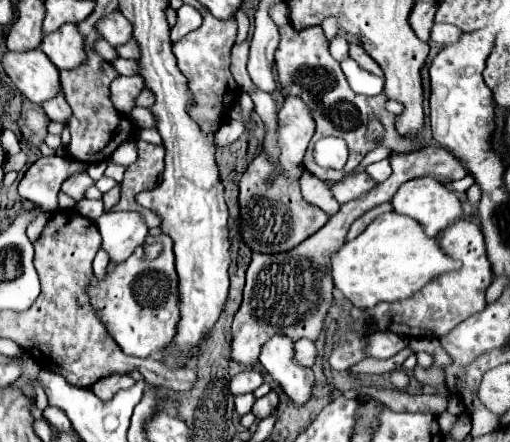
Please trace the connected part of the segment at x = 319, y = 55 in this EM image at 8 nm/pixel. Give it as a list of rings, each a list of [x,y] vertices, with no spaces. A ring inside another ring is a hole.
[[[290,23],[282,25],[280,27],[280,45],[276,49],[276,71],[278,71],[278,81],[282,85],[282,95],[284,97],[288,97],[288,95],[300,97],[308,105],[308,109],[312,109],[312,115],[314,115],[314,121],[316,121],[316,133],[314,133],[308,149],[306,149],[304,167],[312,175],[320,177],[322,181],[338,181],[338,179],[342,179],[344,175],[348,175],[350,171],[354,171],[360,165],[360,161],[364,159],[364,155],[368,151],[374,149],[376,143],[366,139],[366,127],[368,127],[370,119],[380,119],[382,121],[382,125],[386,129],[386,139],[390,139],[390,151],[392,153],[404,153],[404,151],[412,151],[414,149],[416,139],[398,137],[396,135],[396,131],[392,127],[394,115],[390,115],[390,113],[384,111],[386,97],[382,93],[376,95],[376,97],[366,97],[366,95],[354,93],[348,87],[346,77],[344,77],[338,61],[328,51],[328,41],[324,37],[322,27],[308,27],[308,29],[296,31]],[[326,135],[342,137],[348,143],[350,157],[348,157],[348,163],[344,165],[342,171],[322,169],[312,159],[312,147],[314,147],[314,143],[320,137],[326,137]]]

